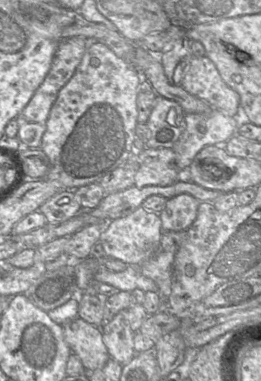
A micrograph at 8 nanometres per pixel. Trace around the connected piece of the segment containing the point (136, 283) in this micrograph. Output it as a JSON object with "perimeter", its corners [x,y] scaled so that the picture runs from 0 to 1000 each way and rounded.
{"perimeter":[[[490,698],[471,714],[379,706],[364,714],[356,738],[425,748],[456,764],[506,766],[540,759],[552,766],[605,766],[602,745],[540,717],[536,698]]]}

